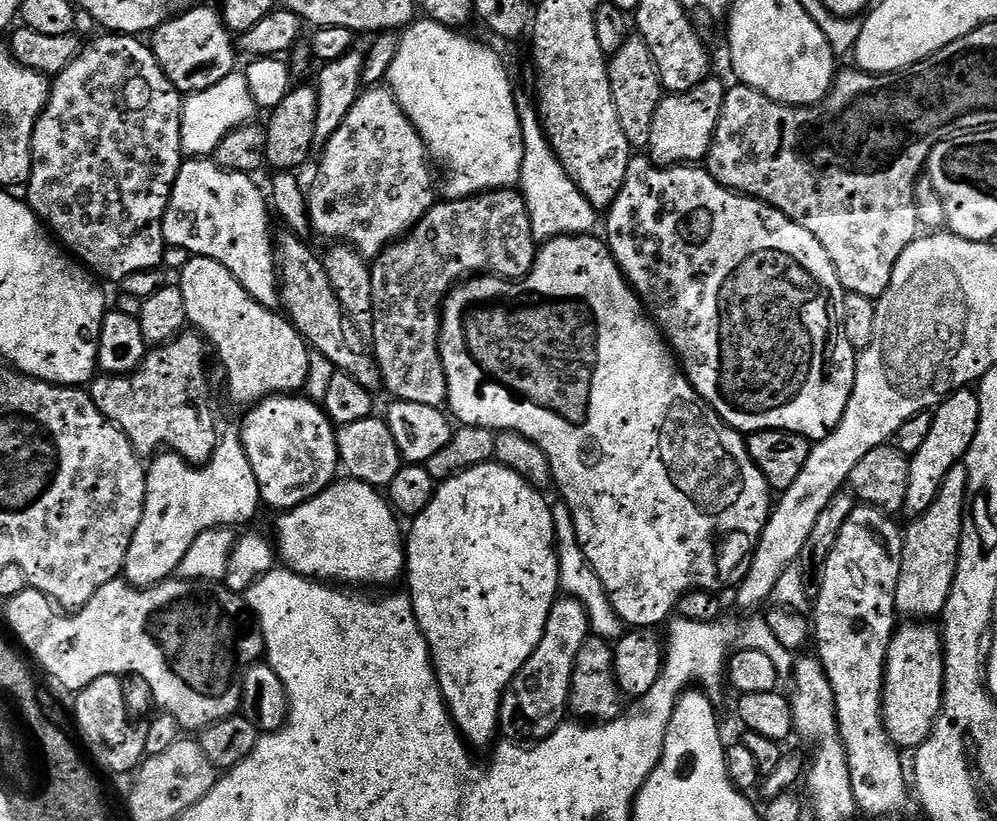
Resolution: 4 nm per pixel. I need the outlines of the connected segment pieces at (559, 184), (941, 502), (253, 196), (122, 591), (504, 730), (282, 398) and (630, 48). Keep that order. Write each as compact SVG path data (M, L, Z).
M520 88L514 90L515 104L518 110L519 125L522 126L523 134L523 162L520 167L519 189L527 206L527 213L530 214L532 236L540 242L547 242L556 239L559 236L567 235L587 235L595 228L597 209L590 206L588 200L577 188L577 184L573 182L565 168L561 166L560 160L553 152L553 148L548 142L548 137L544 132L544 128L540 124L539 109L536 107L535 101L522 91Z
M961 462L952 467L950 474L946 474L938 490L938 498L930 502L930 510L915 517L912 525L903 533L901 574L898 576L896 598L896 610L901 617L928 622L943 613L954 586L967 507L968 468Z
M211 158L185 159L180 165L180 173L172 187L172 197L164 215L164 242L169 248L181 247L192 256L205 256L226 266L226 270L238 278L241 286L259 304L276 310L282 304L282 276L278 271L278 248L274 243L274 232L272 236L273 217L265 193L263 196L259 186L252 180L255 179L249 173L222 170Z
M117 578L106 582L86 606L75 609L71 614L65 614L57 605L48 599L46 594L38 590L27 587L22 590L22 594L14 594L14 598L6 601L8 607L8 624L12 627L11 635L18 641L19 647L23 649L29 657L36 656L35 663L45 668L69 694L82 691L90 682L94 682L103 676L127 677L127 672L133 672L136 676L141 676L148 683L148 688L152 691L152 696L156 699L156 704L161 713L178 718L181 729L188 734L196 734L201 730L210 727L212 724L222 722L226 718L237 715L241 711L244 699L244 673L255 664L261 663L265 655L264 635L260 629L260 624L256 617L252 615L252 609L248 607L245 597L238 592L232 592L224 582L214 580L182 580L179 578L169 578L163 580L161 584L151 584L148 588L136 588L123 578Z
M561 595L554 603L546 618L546 630L542 642L530 654L526 666L505 690L500 703L500 727L503 739L508 742L539 742L554 735L565 723L570 709L570 682L574 678L574 660L582 642L586 642L592 632L592 623L586 614L586 606L573 596Z
M277 394L251 405L249 412L252 413L241 422L238 435L246 450L246 458L250 458L250 470L254 470L254 478L258 478L260 503L265 509L277 508L277 513L283 514L289 508L305 504L336 483L341 471L336 441L337 425L333 424L319 403L304 394Z
M638 34L629 35L622 50L610 57L608 73L610 90L614 94L614 110L618 110L618 122L622 122L622 134L626 134L633 150L647 149L650 126L654 126L654 110L658 110L666 95L664 87L660 85L660 75L650 54L650 46L646 46Z

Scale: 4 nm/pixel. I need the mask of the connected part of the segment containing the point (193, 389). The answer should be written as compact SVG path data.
M185 330L180 335L175 336L166 344L153 347L148 355L144 357L144 361L136 367L133 372L127 372L125 376L109 376L107 374L100 374L91 381L90 391L92 394L92 401L94 406L98 406L98 410L102 410L102 414L114 426L118 426L122 430L122 434L126 434L126 438L130 438L130 446L134 446L134 450L141 456L141 458L152 458L161 450L176 452L187 463L194 465L205 464L210 462L210 458L214 454L214 450L222 439L222 432L216 429L216 408L212 405L212 384L208 381L208 352L206 341L199 331L191 332Z

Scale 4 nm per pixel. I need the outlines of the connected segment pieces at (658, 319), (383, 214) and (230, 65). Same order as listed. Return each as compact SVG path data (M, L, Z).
M634 158L630 162L622 190L615 202L606 209L606 216L606 243L616 259L616 265L623 270L632 289L644 303L648 315L658 325L696 393L717 412L724 423L741 434L761 432L767 428L797 432L809 442L825 440L836 429L854 390L858 353L850 346L846 330L842 326L846 295L844 287L838 282L838 274L834 270L834 262L830 262L830 254L822 250L822 242L818 242L818 238L814 238L810 230L802 230L798 222L786 218L786 214L763 204L761 200L752 196L741 196L731 188L724 188L703 167L657 168L647 158Z
M372 86L367 90L361 91L360 96L354 102L350 114L334 130L334 134L328 139L327 144L323 147L324 157L320 160L320 169L316 172L316 181L310 184L310 195L308 198L308 213L312 219L312 232L315 235L325 236L328 242L343 242L356 249L361 256L365 258L375 258L388 247L389 244L395 244L397 240L408 235L416 223L424 217L433 206L438 203L438 184L432 181L433 161L428 155L428 148L424 144L424 139L420 137L418 130L413 126L410 118L402 110L402 106L394 98L394 94L384 86Z
M192 6L181 11L151 33L150 47L166 78L170 78L170 82L181 94L210 90L210 86L218 86L222 78L226 78L238 68L237 41L215 7L212 9Z

